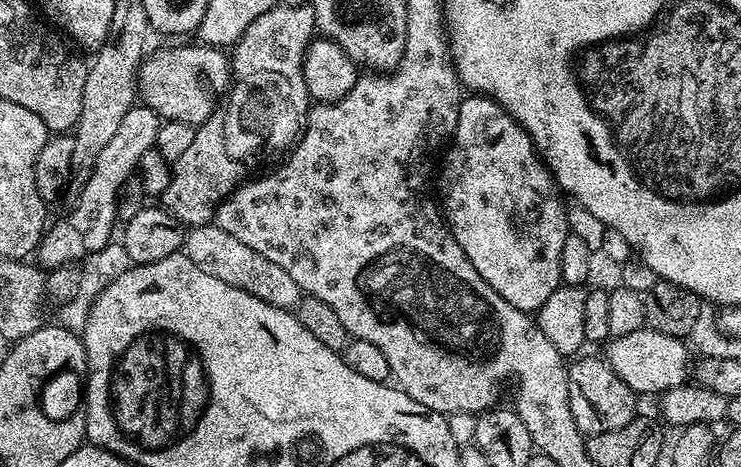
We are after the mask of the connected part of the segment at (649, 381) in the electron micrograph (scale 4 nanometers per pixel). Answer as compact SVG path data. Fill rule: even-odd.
M650 327L634 330L634 334L617 336L607 341L608 353L606 359L609 366L630 386L630 390L637 394L656 392L663 394L672 388L686 383L690 376L690 348L679 336L662 334Z

